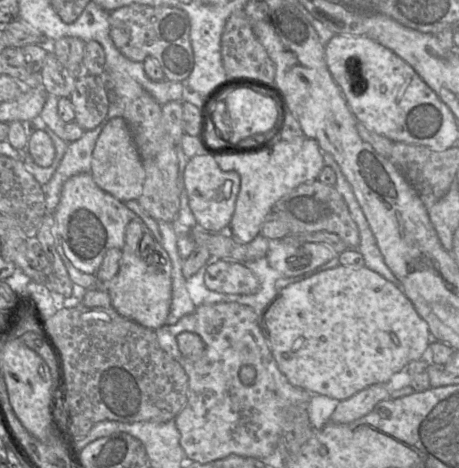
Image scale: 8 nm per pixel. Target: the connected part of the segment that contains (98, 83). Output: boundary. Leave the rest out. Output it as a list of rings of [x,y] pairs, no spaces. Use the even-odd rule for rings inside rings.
[[[92,74],[76,80],[70,100],[75,110],[74,121],[84,131],[96,128],[106,117],[110,105],[103,79]]]

